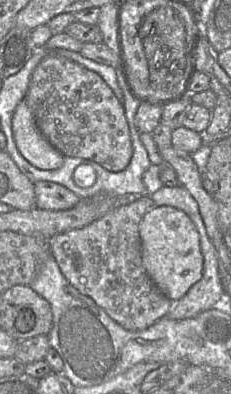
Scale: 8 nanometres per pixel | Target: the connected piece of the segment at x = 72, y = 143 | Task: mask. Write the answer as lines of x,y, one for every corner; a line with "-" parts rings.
48,56
34,70
25,101
42,135
65,157
90,160
110,172
128,167
133,148
124,107
97,73
63,56

